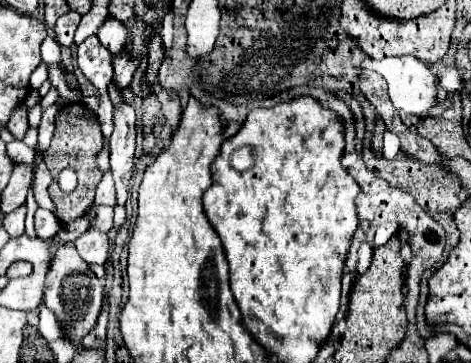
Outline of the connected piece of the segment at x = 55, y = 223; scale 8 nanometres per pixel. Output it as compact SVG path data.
M38 208L34 215L35 231L38 237L50 239L54 237L60 229L60 223L52 212L44 208Z

